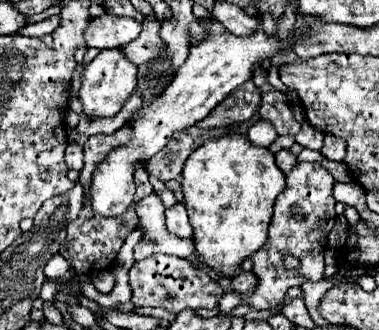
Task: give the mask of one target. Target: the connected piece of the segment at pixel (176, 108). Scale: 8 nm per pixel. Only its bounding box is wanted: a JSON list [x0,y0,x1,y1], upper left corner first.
[89,22,285,216]

